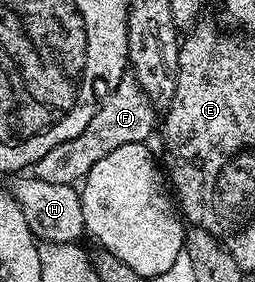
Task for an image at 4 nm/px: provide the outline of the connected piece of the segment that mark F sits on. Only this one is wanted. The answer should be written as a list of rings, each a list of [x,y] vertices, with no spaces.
[[[125,76],[108,93],[110,94],[107,100],[96,107],[93,119],[80,136],[65,141],[64,144],[57,144],[56,148],[51,148],[41,160],[35,162],[31,168],[34,177],[48,181],[49,184],[74,185],[82,181],[89,169],[109,152],[113,152],[113,149],[123,144],[139,143],[150,139],[156,111],[134,78]]]

